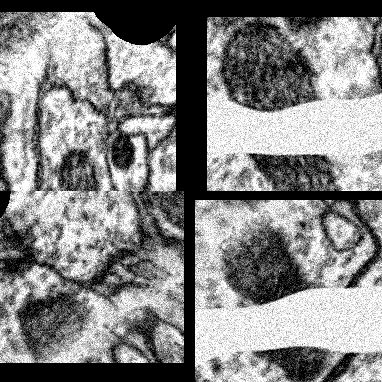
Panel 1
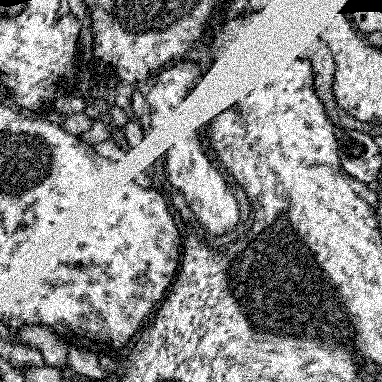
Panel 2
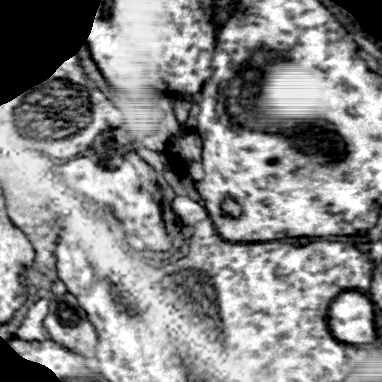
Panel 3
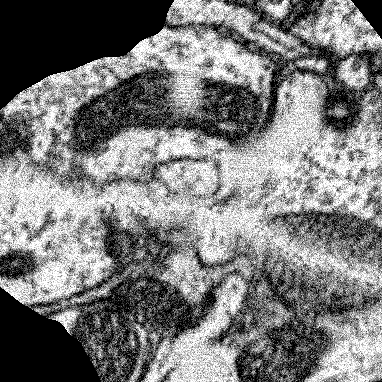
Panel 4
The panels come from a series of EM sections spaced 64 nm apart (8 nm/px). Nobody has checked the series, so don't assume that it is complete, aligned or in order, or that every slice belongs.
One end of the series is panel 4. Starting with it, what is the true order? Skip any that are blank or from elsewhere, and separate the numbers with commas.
4, 1, 3, 2

